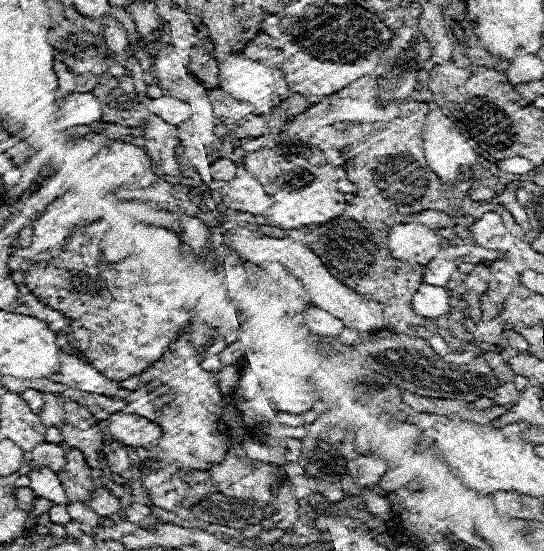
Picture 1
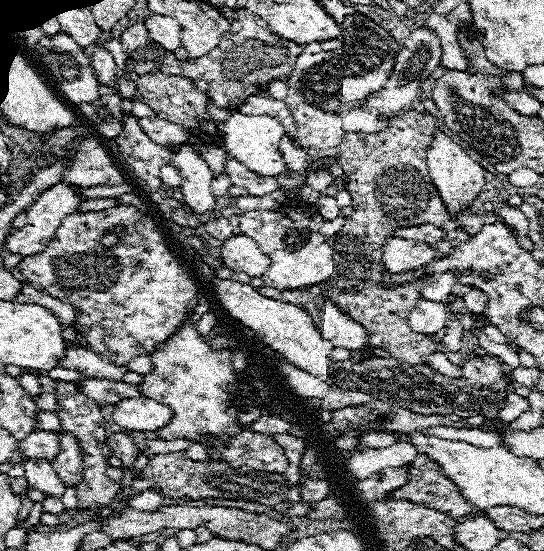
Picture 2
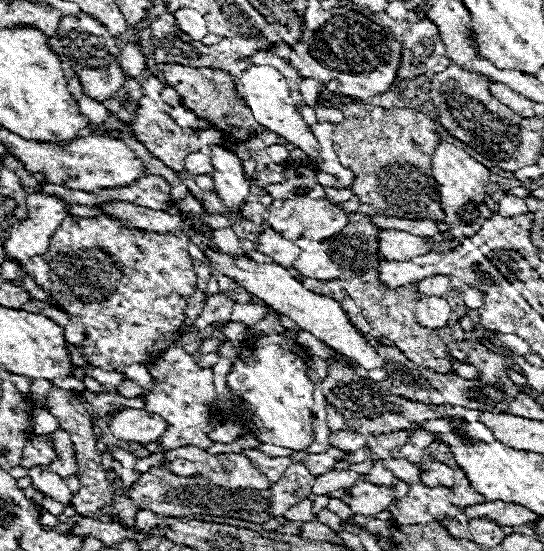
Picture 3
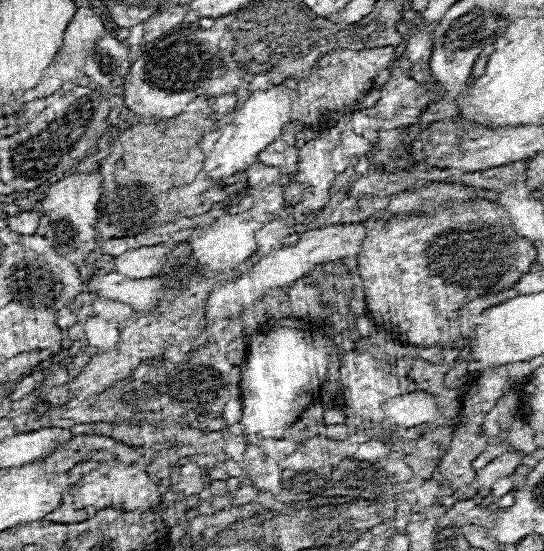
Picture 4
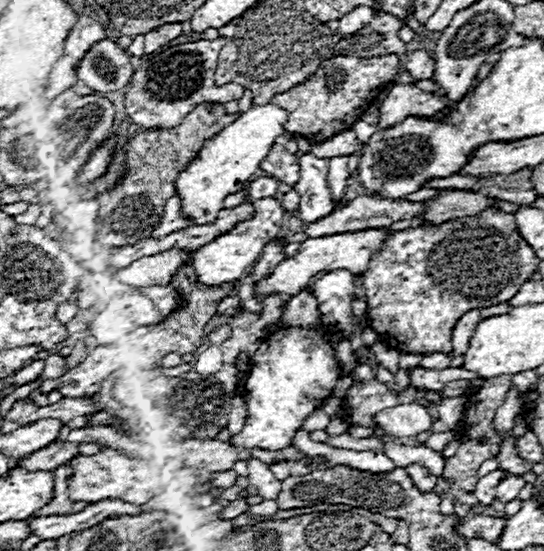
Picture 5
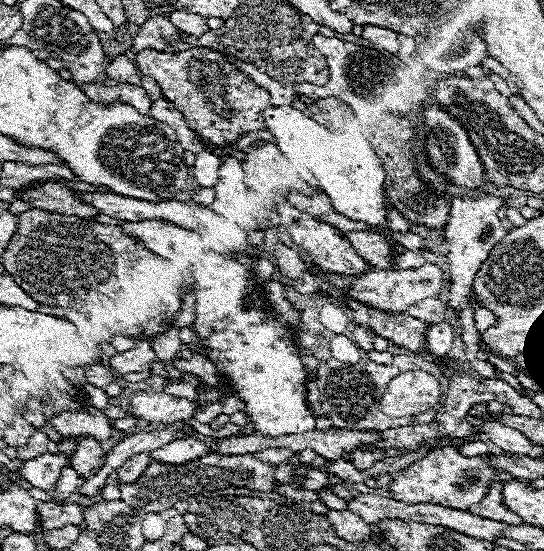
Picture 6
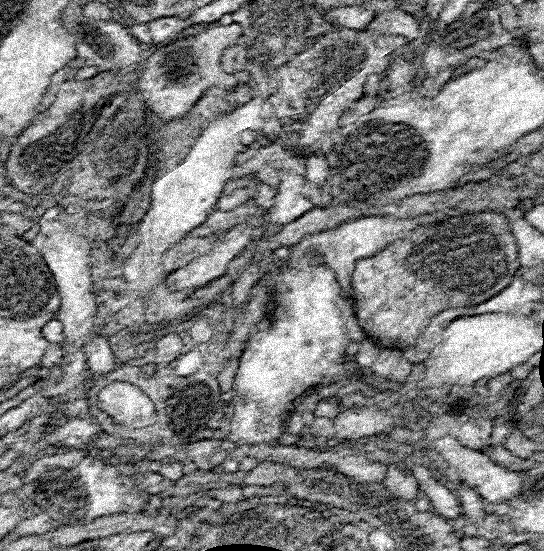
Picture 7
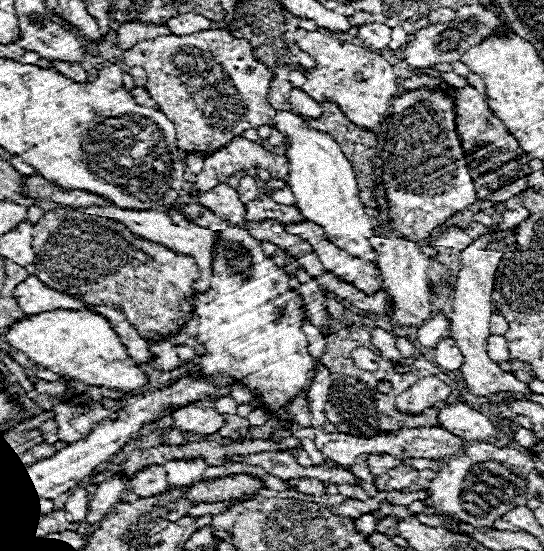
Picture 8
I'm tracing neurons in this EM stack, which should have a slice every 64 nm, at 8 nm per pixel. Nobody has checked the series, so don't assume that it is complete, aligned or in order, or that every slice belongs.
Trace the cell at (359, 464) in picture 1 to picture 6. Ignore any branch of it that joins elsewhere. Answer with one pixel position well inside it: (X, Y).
(362, 459)

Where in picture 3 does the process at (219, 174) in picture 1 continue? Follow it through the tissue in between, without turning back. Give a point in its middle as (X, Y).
(254, 211)

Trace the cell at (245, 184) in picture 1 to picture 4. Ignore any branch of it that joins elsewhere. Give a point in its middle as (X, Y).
(273, 237)

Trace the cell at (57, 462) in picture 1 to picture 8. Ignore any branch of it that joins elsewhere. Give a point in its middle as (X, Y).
(17, 442)

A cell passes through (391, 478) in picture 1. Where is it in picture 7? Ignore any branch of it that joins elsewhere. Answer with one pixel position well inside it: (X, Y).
(72, 489)

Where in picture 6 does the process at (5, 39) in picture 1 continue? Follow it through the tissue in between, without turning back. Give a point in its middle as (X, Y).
(114, 147)

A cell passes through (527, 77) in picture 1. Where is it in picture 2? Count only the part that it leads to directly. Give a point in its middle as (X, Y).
(540, 75)

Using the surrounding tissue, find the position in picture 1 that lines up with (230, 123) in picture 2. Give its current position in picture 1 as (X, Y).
(232, 66)

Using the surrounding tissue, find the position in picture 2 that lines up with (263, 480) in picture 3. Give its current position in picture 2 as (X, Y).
(285, 461)

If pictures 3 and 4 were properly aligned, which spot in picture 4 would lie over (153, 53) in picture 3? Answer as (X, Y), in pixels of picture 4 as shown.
(399, 35)

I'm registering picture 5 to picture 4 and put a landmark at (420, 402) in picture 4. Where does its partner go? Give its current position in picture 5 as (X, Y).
(422, 410)

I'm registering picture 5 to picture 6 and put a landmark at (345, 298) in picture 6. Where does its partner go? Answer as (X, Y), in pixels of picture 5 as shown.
(207, 313)

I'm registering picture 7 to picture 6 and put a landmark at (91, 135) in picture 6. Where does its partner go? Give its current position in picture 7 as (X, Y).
(431, 135)

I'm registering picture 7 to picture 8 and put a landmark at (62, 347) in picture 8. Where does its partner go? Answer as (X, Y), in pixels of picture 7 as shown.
(487, 353)

